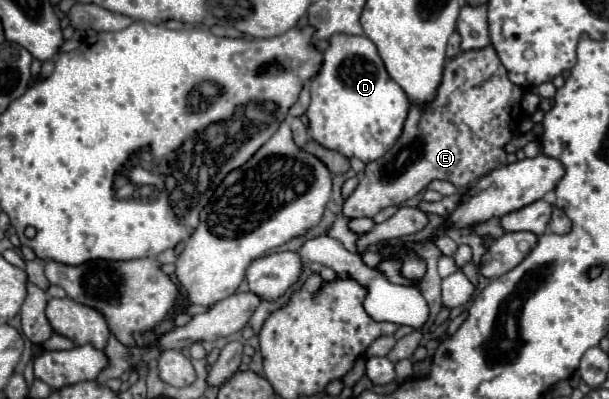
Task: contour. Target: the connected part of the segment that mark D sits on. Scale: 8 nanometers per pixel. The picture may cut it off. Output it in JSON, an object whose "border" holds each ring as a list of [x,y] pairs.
{"border":[[[340,33],[332,37],[330,47],[324,51],[322,69],[310,81],[310,93],[312,93],[312,103],[306,111],[310,119],[310,127],[308,127],[310,137],[316,139],[326,149],[340,151],[346,157],[358,157],[364,163],[380,159],[394,145],[396,137],[400,137],[402,133],[402,125],[404,125],[404,119],[408,115],[408,105],[410,105],[410,99],[404,93],[404,89],[394,79],[390,79],[378,55],[376,45],[364,35],[348,37]]]}

